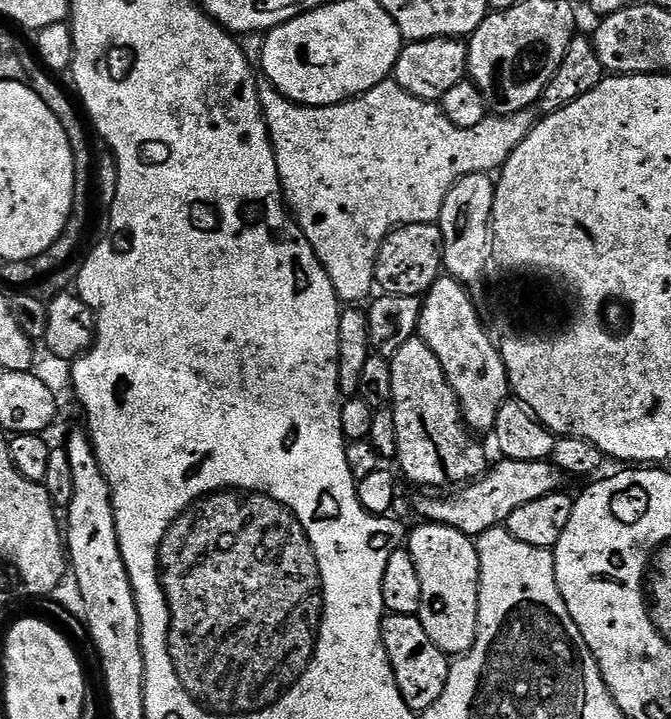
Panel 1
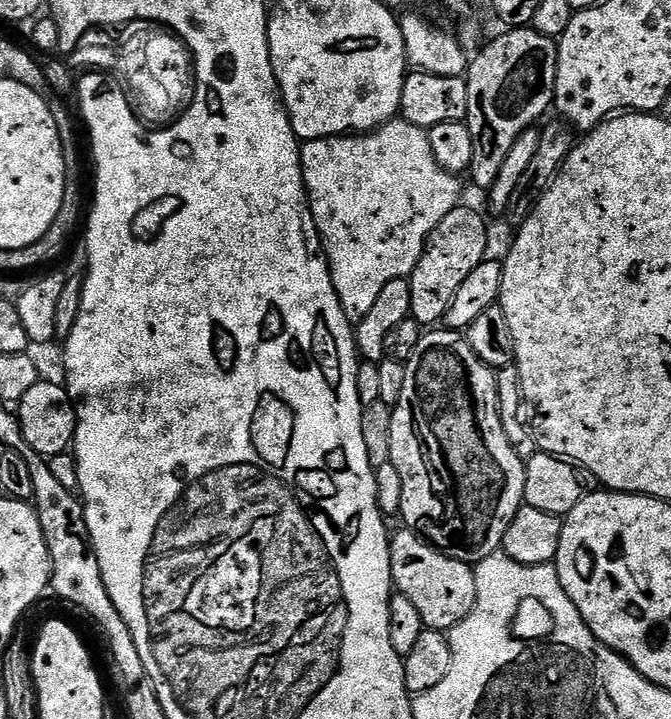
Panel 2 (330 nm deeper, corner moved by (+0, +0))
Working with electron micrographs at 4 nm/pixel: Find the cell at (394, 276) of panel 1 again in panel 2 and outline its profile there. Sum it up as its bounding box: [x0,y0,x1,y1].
[408,206,488,326]

